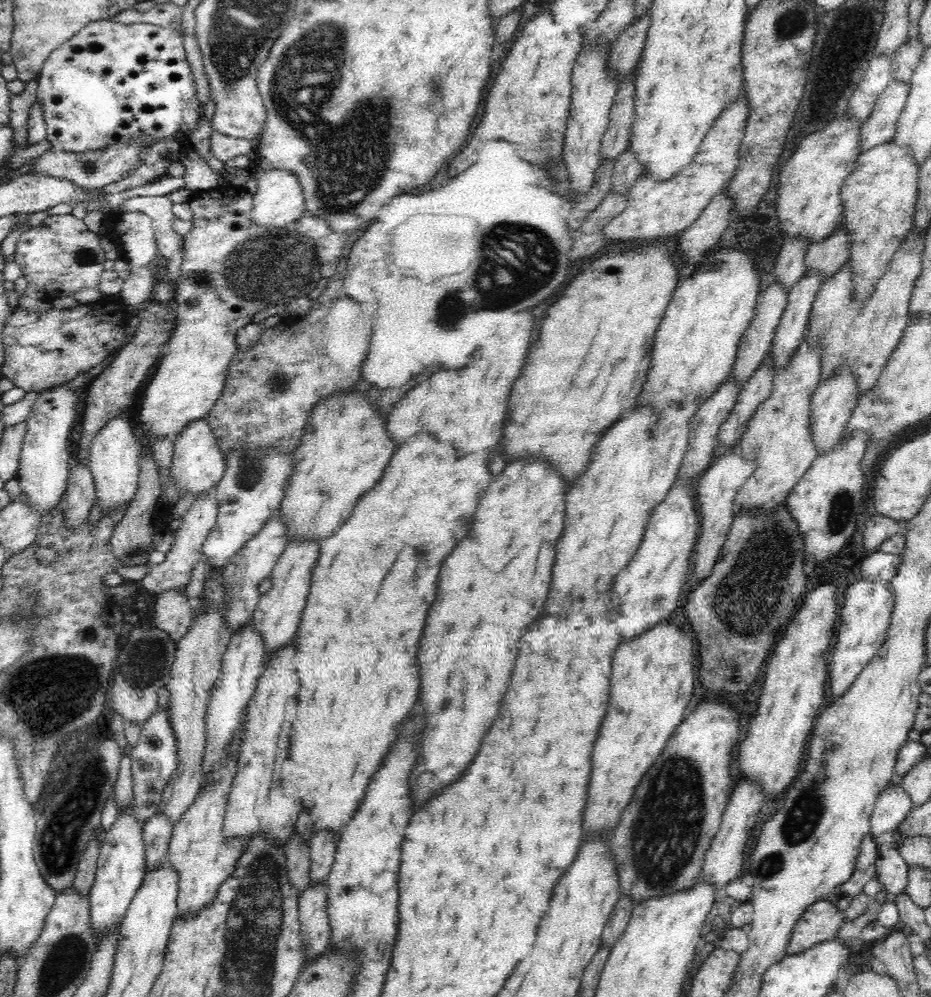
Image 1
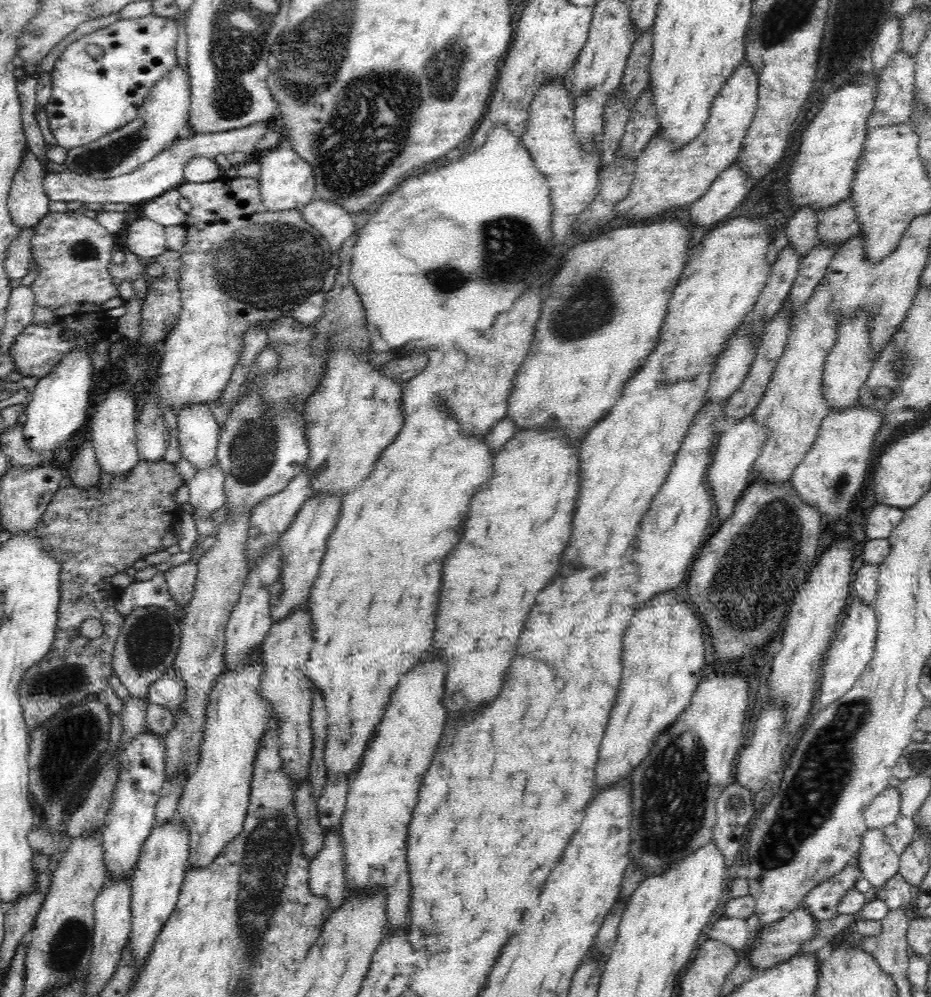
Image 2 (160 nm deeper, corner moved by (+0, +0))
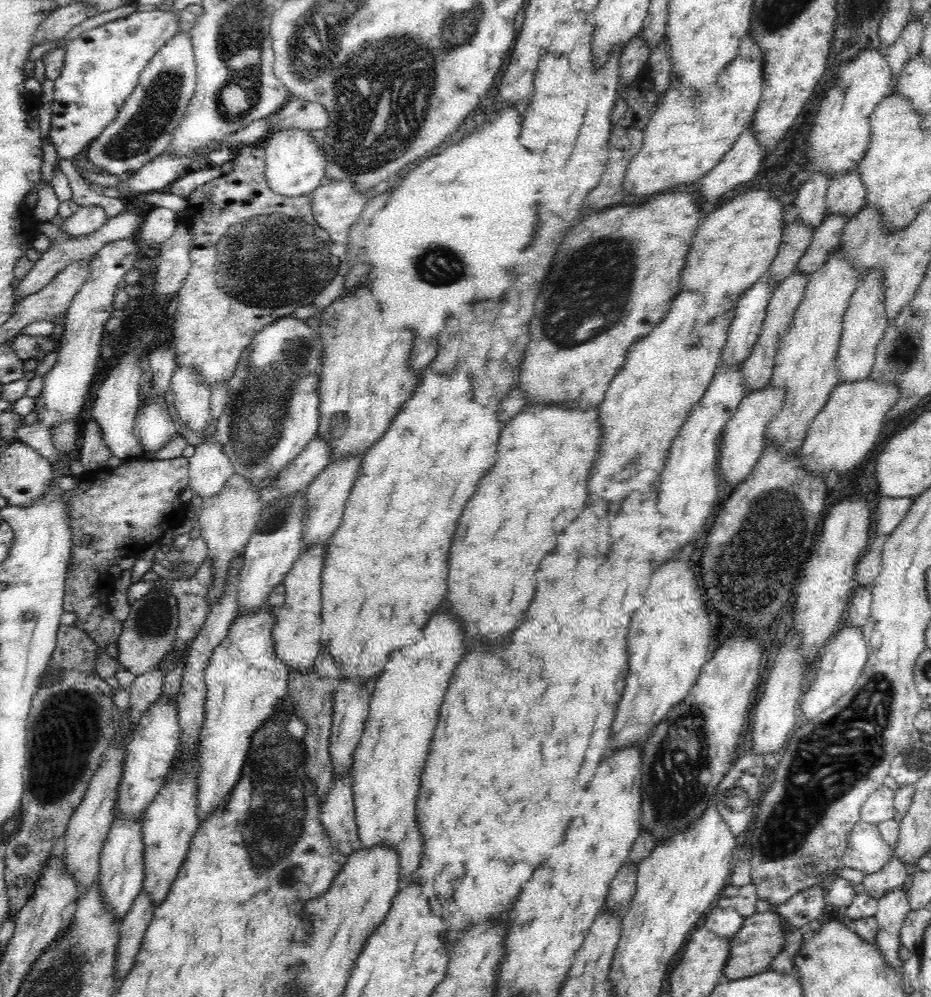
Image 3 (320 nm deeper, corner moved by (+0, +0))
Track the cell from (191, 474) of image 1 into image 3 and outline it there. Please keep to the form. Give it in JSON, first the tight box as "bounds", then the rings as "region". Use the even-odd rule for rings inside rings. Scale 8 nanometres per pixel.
{"bounds":[171,366,212,430],"region":[[[177,366],[171,376],[171,390],[174,391],[173,406],[192,430],[202,430],[210,424],[210,399],[212,389],[199,384],[197,376],[189,370],[189,366]]]}

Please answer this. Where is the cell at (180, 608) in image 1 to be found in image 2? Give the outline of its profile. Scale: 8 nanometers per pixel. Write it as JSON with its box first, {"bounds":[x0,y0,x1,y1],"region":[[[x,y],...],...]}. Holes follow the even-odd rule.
{"bounds":[165,559,198,609],"region":[[[188,559],[180,565],[172,566],[165,572],[170,595],[176,599],[178,607],[184,609],[192,600],[197,580],[198,562]]]}

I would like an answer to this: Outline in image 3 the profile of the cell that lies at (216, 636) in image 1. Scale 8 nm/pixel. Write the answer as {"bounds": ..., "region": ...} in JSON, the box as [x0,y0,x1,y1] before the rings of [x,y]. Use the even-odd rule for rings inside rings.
{"bounds":[198,476,261,610],"region":[[[238,476],[231,481],[231,485],[224,485],[217,495],[212,495],[198,502],[201,506],[199,528],[208,549],[208,557],[212,559],[212,573],[214,584],[208,592],[208,607],[210,610],[220,604],[220,598],[226,594],[226,582],[230,578],[230,568],[236,558],[244,556],[244,550],[251,540],[252,533],[261,513],[260,493],[258,488]]]}

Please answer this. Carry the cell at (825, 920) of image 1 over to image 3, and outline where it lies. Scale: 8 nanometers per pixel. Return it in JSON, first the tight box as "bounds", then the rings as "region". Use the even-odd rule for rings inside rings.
{"bounds":[723,910,790,981],"region":[[[774,910],[756,911],[752,916],[744,917],[740,930],[729,939],[731,952],[723,975],[729,981],[768,971],[772,959],[782,950],[783,940],[788,932],[790,930],[785,928],[782,919]]]}

